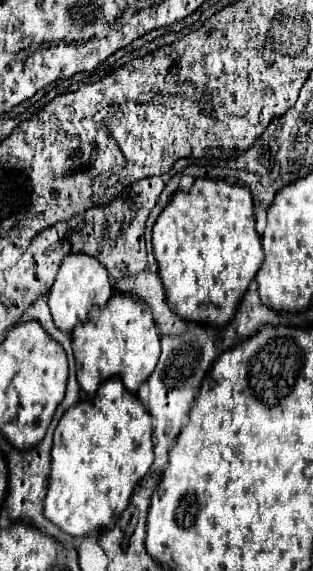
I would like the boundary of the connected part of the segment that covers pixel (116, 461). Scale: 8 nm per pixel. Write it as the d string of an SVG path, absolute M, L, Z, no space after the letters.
M120 377L104 381L94 397L82 399L78 405L70 407L54 431L52 443L52 471L48 495L44 499L44 515L62 531L70 535L88 535L96 529L110 529L118 515L126 509L138 481L148 473L154 453L152 453L152 421L150 413L136 397L130 393Z

